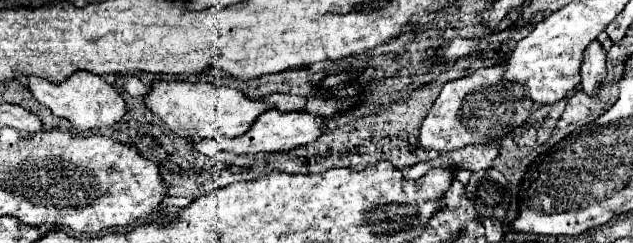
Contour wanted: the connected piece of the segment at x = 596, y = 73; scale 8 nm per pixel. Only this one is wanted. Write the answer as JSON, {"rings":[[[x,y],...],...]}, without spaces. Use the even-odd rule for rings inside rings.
{"rings":[[[592,41],[592,45],[586,47],[582,67],[580,67],[580,77],[582,77],[582,89],[588,95],[594,95],[600,83],[606,77],[606,49],[602,47],[600,41]]]}

